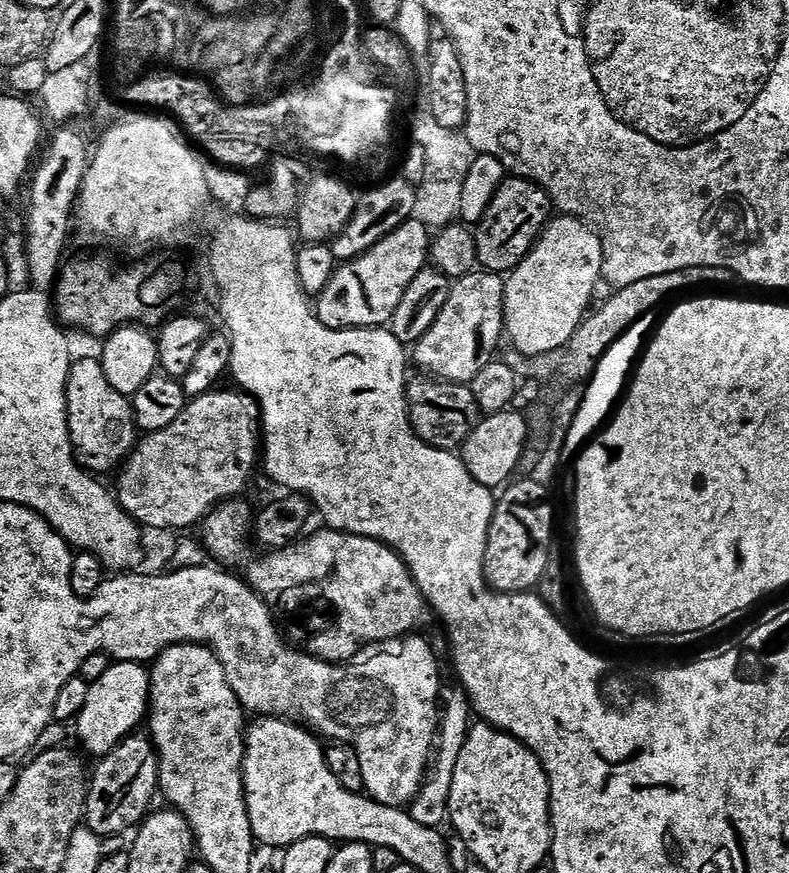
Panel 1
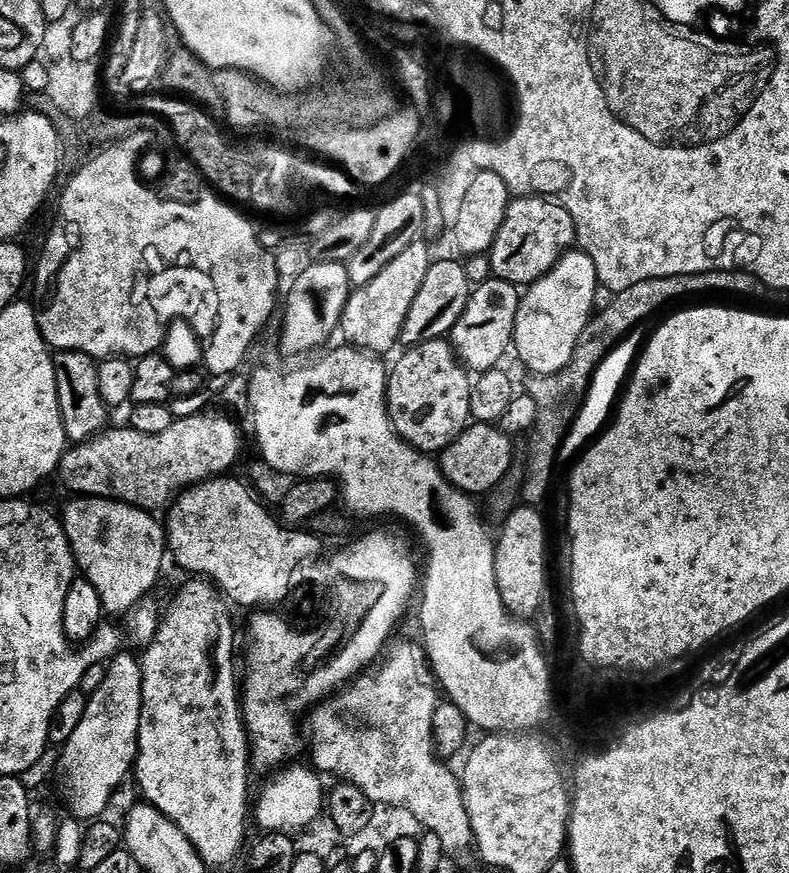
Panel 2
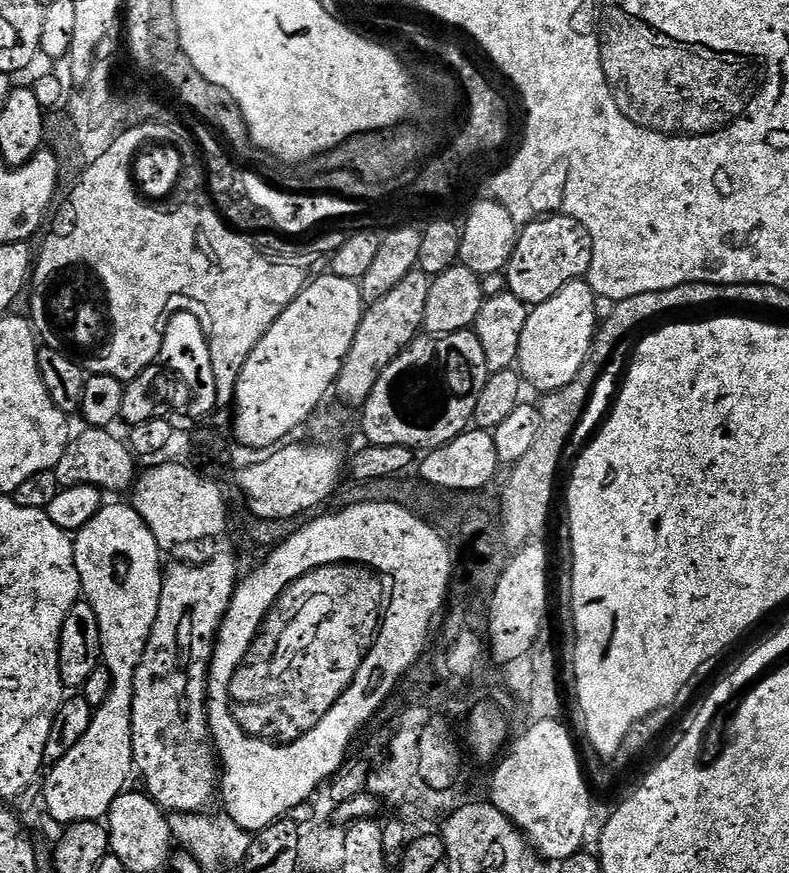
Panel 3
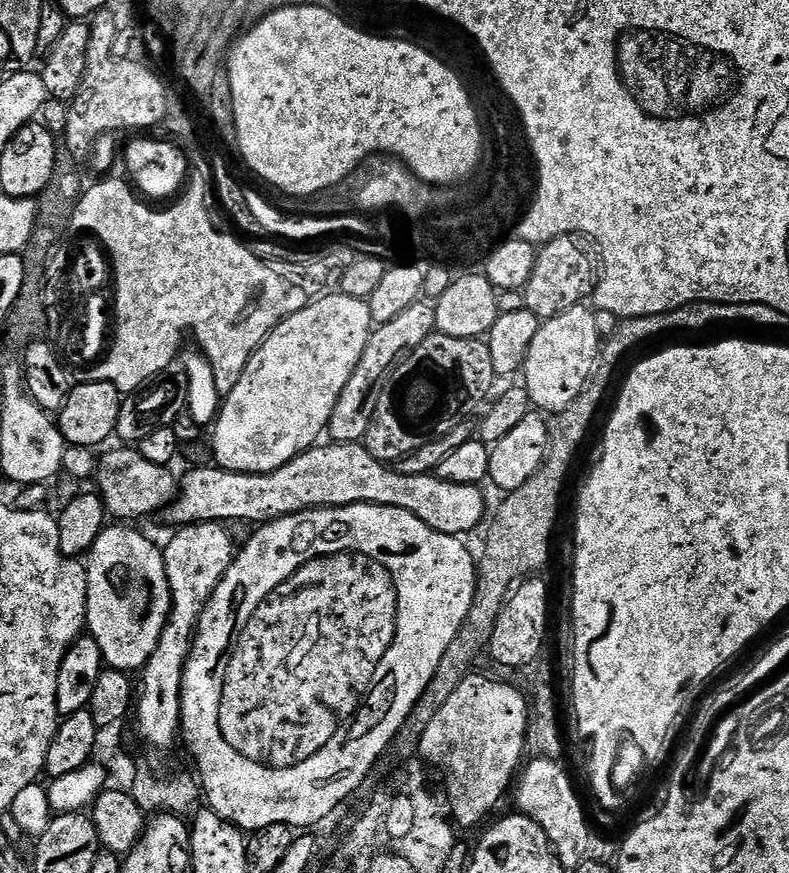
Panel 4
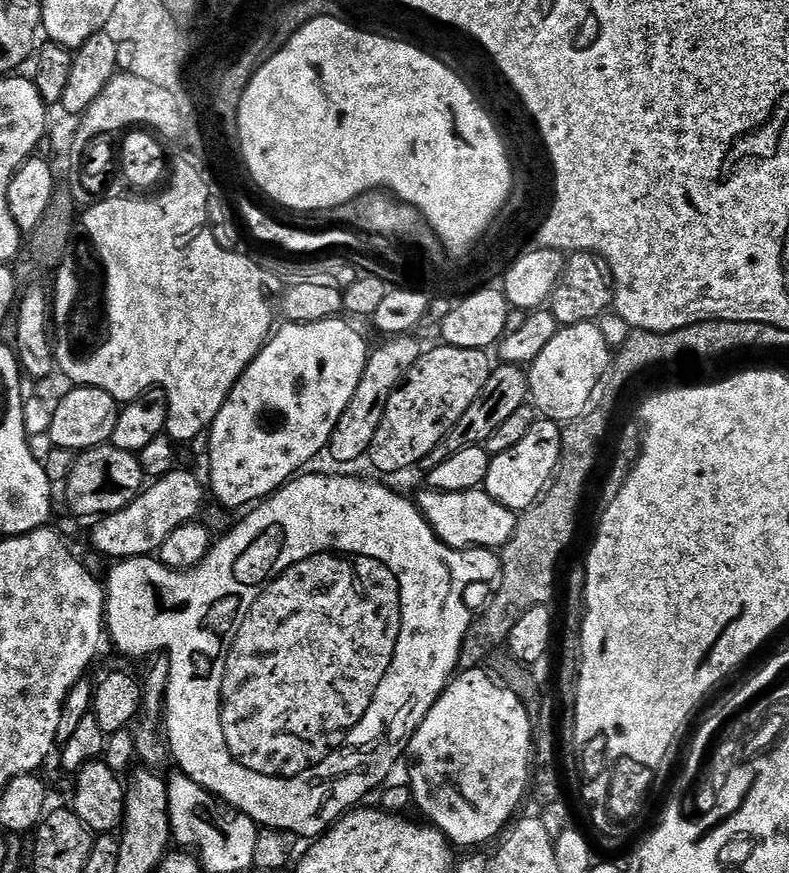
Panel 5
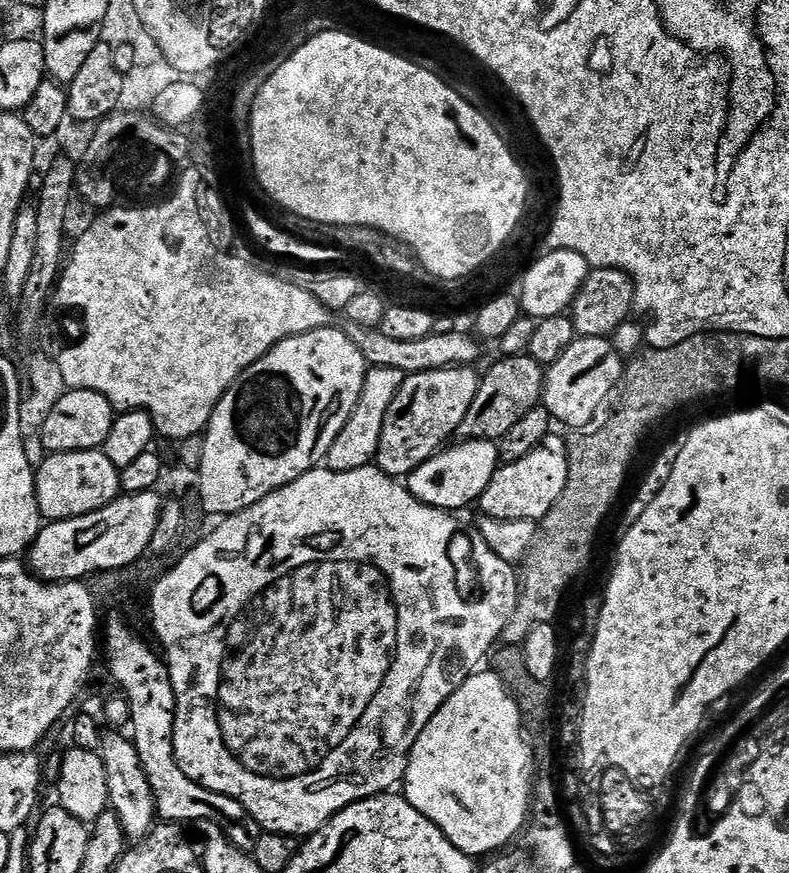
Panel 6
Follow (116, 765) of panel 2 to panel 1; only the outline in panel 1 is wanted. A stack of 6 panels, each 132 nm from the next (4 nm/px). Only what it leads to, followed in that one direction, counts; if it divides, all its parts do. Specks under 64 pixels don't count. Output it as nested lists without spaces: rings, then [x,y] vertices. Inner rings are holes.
[[[112,662],[106,674],[90,683],[90,695],[86,706],[74,721],[74,732],[80,735],[84,748],[93,758],[110,754],[126,737],[133,735],[136,728],[145,723],[150,711],[150,672],[140,662]]]

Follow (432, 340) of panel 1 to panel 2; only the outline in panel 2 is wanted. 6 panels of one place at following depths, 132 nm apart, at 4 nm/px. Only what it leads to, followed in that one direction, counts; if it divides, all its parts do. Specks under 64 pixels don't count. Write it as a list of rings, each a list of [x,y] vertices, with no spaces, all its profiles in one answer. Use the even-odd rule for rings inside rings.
[[[495,278],[473,287],[472,297],[466,302],[466,310],[462,310],[462,318],[458,318],[450,333],[452,349],[469,373],[488,372],[505,363],[504,355],[507,352],[509,355],[513,347],[514,322],[518,318],[521,295],[521,289],[517,285]]]

